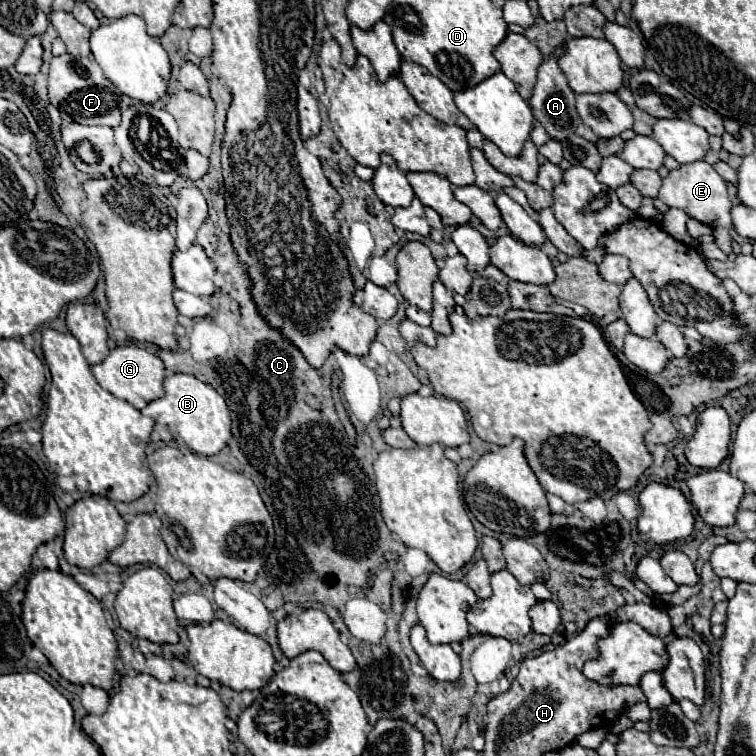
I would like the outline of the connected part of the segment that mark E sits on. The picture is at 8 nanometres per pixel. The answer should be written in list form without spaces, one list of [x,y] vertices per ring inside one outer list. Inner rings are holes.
[[[706,161],[688,163],[676,171],[670,171],[670,175],[662,179],[658,199],[664,201],[668,207],[684,209],[690,217],[694,217],[710,227],[728,227],[728,229],[732,227],[732,217],[730,217],[732,203],[728,199],[726,181]]]

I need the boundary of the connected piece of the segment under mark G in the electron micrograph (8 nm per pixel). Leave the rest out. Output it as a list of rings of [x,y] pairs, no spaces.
[[[124,345],[124,347],[112,349],[110,355],[102,363],[92,367],[92,373],[94,373],[96,381],[106,391],[116,395],[118,399],[128,401],[136,409],[144,409],[150,401],[160,399],[164,395],[162,381],[164,381],[166,369],[164,369],[162,359],[158,355],[154,355],[154,353],[138,347],[138,345]]]

